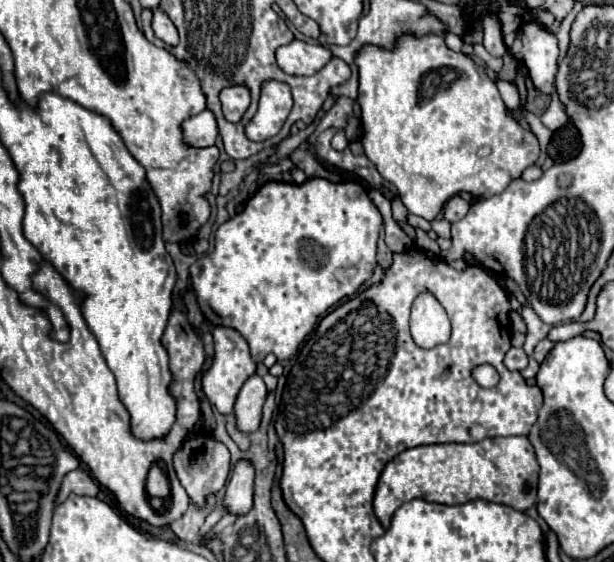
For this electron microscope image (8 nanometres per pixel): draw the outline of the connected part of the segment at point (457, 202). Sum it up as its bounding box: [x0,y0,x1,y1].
[443,195,471,223]

